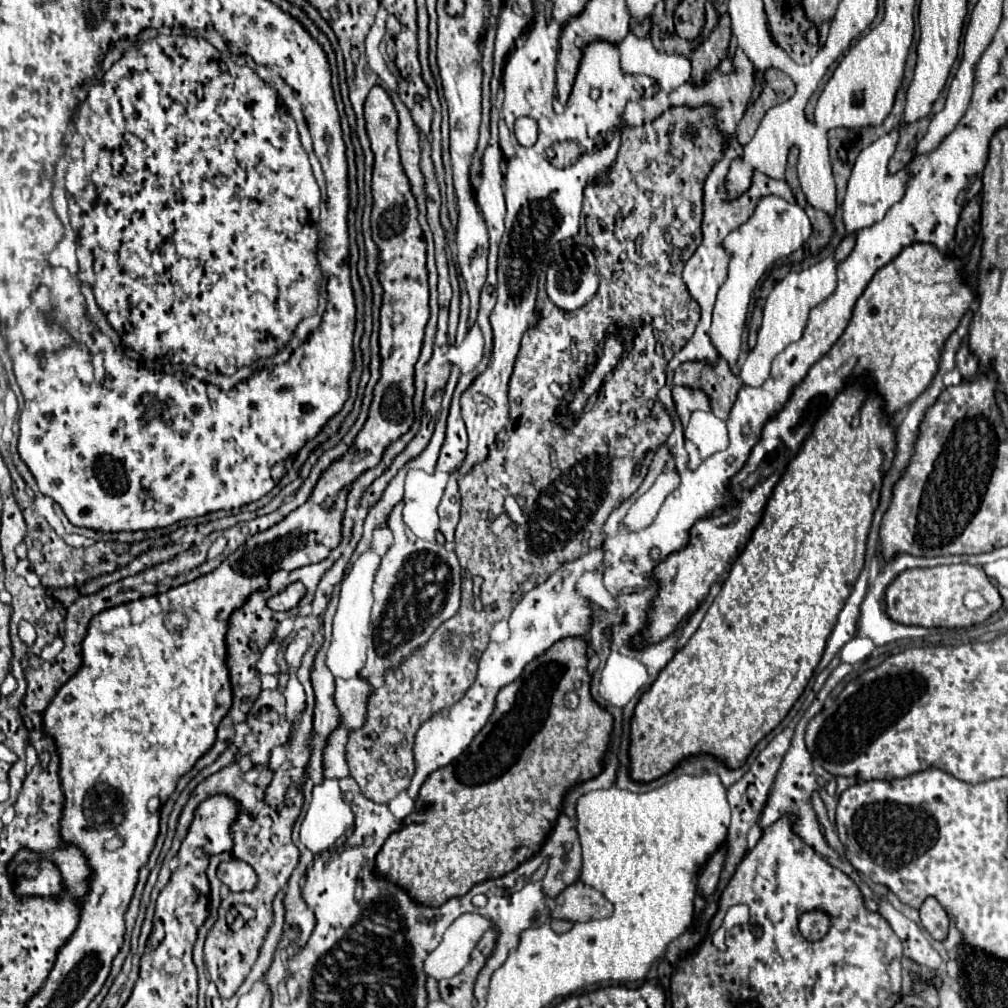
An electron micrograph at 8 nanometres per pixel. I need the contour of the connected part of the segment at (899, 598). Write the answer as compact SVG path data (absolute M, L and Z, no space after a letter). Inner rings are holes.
M969 563L957 565L939 565L931 569L907 569L903 571L885 593L887 613L891 619L903 625L919 625L919 627L947 627L947 629L963 629L977 623L983 623L991 615L999 611L1003 599L999 601L999 591L985 575L981 567ZM969 591L977 591L985 599L985 607L967 609L963 605L963 597Z

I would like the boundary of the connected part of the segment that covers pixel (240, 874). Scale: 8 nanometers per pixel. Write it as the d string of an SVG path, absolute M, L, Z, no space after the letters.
M231 859L221 863L217 869L217 877L231 889L231 891L253 891L257 885L257 875L245 861Z

